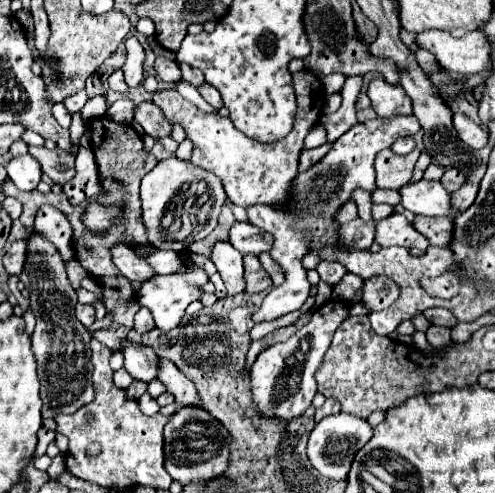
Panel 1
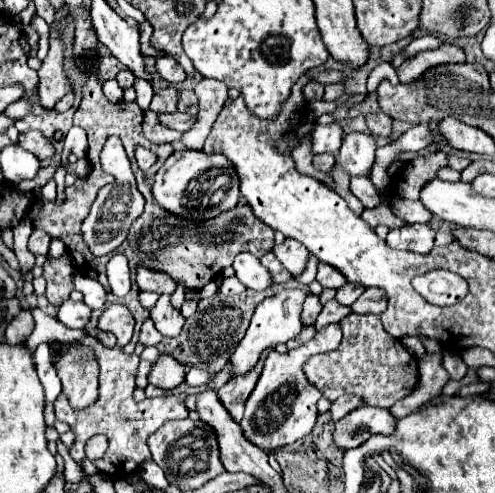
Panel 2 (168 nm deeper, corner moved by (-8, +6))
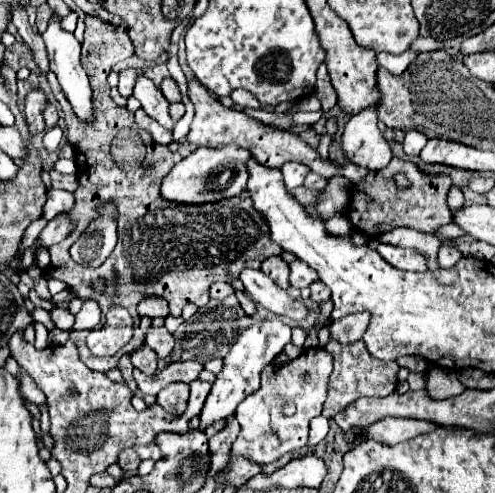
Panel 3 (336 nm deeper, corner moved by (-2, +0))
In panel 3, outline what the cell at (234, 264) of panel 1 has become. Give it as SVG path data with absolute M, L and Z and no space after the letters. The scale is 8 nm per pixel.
M244 269L240 273L240 281L244 283L246 293L274 315L284 315L292 321L304 321L310 313L310 307L304 301L294 299L288 291L280 289L274 281L270 281L270 277L266 277L258 269Z

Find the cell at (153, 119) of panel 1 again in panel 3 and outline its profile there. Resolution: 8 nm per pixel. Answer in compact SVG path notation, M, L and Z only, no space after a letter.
M186 79L188 84L190 100L194 105L195 114L192 121L192 129L188 133L188 141L194 147L222 147L228 143L236 143L248 151L252 151L252 157L258 159L258 163L262 163L264 167L272 167L272 169L280 169L284 163L288 161L298 161L304 163L306 167L310 167L310 171L318 173L320 177L324 177L326 181L330 181L332 177L344 177L352 183L358 183L368 171L352 165L352 163L344 163L342 169L336 169L330 159L322 159L318 155L316 149L308 147L298 135L282 131L282 129L272 129L268 125L258 123L256 119L250 119L246 113L236 111L236 109L226 109L214 95L208 93L208 89L204 85L200 85L196 79Z

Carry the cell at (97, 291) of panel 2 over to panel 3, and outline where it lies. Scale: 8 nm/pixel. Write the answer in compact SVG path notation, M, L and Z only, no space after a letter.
M84 301L80 313L76 315L76 325L74 325L74 331L76 329L92 329L96 327L100 321L100 307L96 301Z

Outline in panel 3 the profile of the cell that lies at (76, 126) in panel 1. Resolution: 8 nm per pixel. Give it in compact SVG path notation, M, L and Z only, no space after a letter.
M60 189L50 190L47 192L42 217L50 221L56 217L56 215L72 209L74 204L75 199L72 193Z

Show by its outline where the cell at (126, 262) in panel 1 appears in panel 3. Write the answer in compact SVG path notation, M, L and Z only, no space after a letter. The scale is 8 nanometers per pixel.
M160 297L144 299L138 305L138 313L140 313L140 317L150 317L150 319L168 317L168 303L166 303L166 299L160 299Z

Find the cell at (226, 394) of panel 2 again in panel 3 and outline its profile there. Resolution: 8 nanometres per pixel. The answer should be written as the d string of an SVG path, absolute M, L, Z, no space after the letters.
M228 417L226 419L226 427L216 433L214 437L210 437L210 475L216 475L218 471L222 471L222 467L228 463L228 455L232 451L232 443L240 433L240 425L236 421L236 417Z

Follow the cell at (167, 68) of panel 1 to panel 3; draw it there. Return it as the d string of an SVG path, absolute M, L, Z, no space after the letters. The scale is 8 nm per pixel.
M164 79L162 85L160 85L160 91L162 91L162 95L164 95L170 103L180 103L180 101L182 101L180 89L178 89L178 85L176 85L174 79Z

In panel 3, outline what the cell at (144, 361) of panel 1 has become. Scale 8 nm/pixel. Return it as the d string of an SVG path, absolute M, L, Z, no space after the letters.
M172 383L172 387L164 387L158 393L158 405L164 407L164 411L170 411L172 415L184 415L188 405L190 387L186 383Z

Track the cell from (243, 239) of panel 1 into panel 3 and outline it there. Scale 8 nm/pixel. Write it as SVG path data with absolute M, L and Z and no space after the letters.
M302 261L290 263L290 283L294 289L304 289L304 287L312 285L314 281L320 281L320 279L312 267L306 267L306 263L302 263Z

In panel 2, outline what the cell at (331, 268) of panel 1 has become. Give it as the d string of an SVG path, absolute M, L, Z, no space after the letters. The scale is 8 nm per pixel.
M324 263L318 265L316 279L322 283L322 287L332 287L332 289L338 289L338 287L342 287L346 283L342 273L336 273L336 269L332 269L330 265L324 265Z

